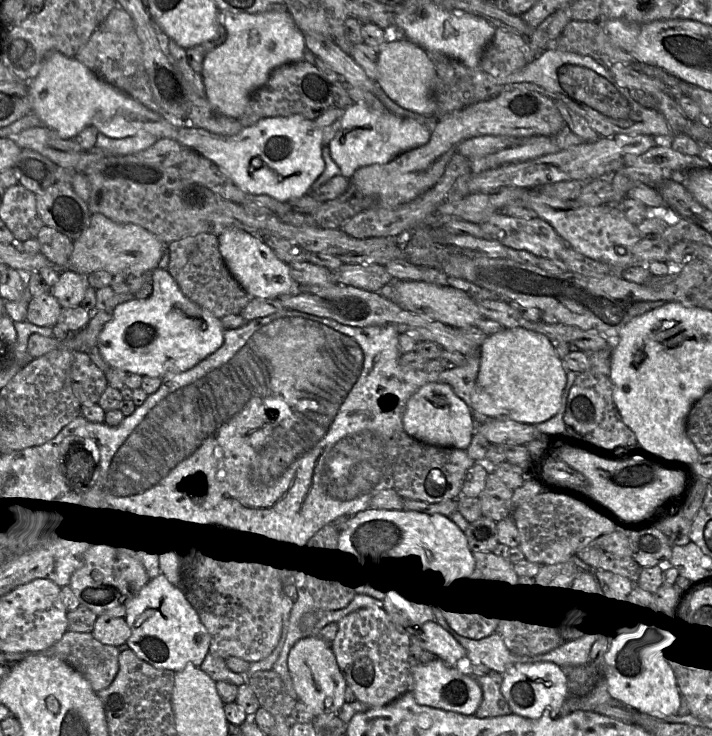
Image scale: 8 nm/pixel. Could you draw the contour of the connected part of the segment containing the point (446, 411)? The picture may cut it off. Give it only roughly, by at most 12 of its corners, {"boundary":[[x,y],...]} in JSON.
{"boundary":[[440,382],[409,398],[404,432],[460,450],[475,433],[471,408]]}

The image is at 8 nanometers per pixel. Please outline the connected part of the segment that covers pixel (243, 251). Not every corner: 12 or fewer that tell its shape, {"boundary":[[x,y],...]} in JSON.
{"boundary":[[218,236],[225,265],[250,298],[300,290],[289,265],[259,237]]}

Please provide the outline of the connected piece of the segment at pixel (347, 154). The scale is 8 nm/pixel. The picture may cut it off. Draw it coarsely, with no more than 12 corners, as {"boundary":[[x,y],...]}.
{"boundary":[[344,108],[329,153],[350,179],[429,142],[431,126]]}

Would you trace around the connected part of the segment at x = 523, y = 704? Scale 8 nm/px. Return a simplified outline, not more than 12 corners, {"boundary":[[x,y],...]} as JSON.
{"boundary":[[516,663],[501,691],[512,714],[559,717],[567,670]]}

